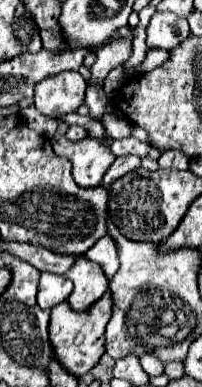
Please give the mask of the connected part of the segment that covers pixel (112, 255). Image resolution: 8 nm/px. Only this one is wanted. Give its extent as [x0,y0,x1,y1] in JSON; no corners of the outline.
[86,236,118,278]

